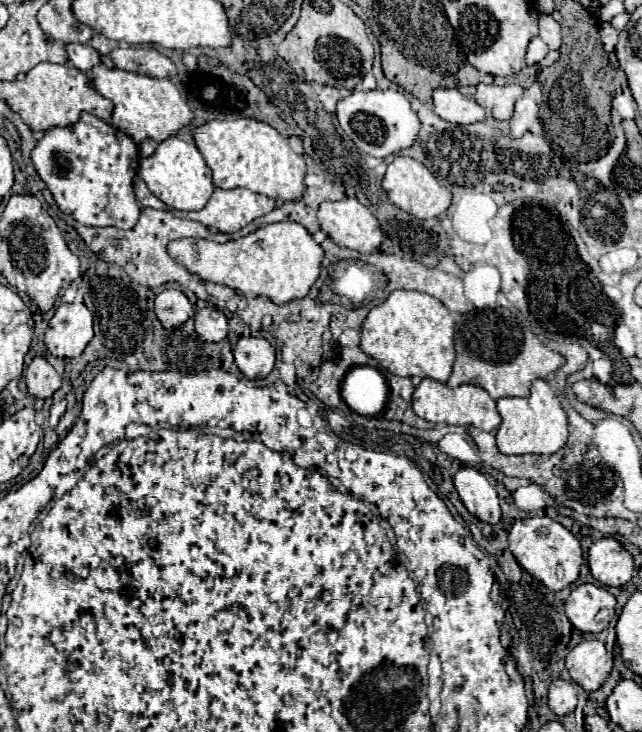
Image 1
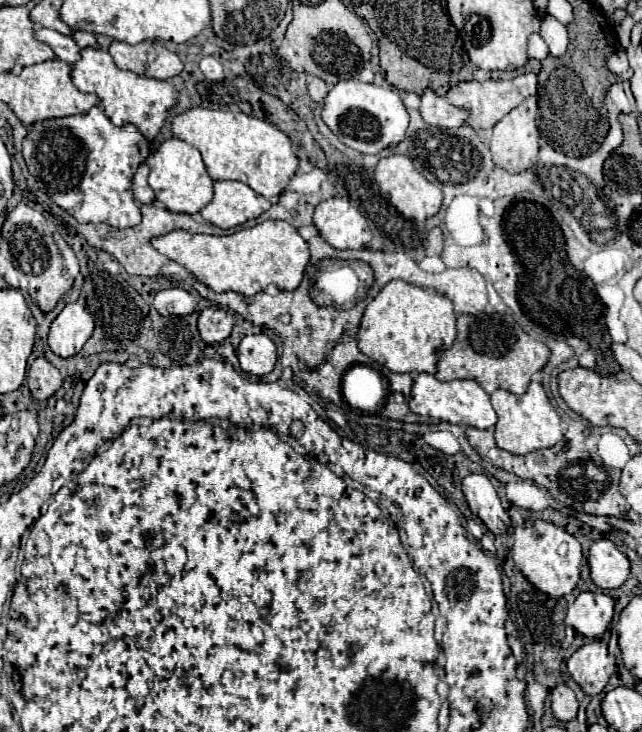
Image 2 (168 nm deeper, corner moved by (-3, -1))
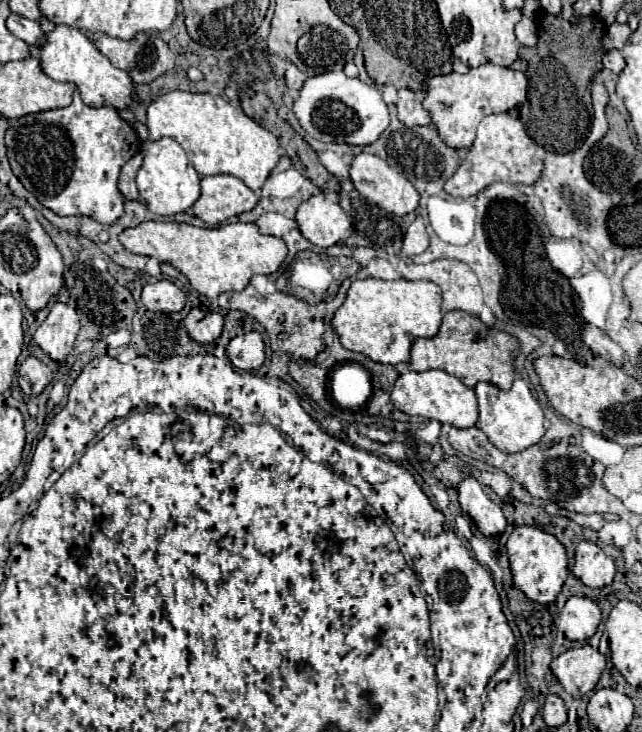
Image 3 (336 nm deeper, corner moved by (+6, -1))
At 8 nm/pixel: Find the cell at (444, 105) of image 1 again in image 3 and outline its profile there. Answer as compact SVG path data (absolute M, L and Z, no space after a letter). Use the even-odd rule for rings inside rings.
M400 89L398 95L400 95L400 101L396 103L396 107L398 107L398 117L404 125L408 127L432 125L432 115L424 109L422 99L414 91Z

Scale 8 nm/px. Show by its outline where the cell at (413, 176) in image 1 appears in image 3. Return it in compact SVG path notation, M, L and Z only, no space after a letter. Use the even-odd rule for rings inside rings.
M360 153L354 157L352 165L350 165L350 179L354 183L354 187L374 205L378 205L380 209L394 213L394 215L408 215L412 213L418 203L420 203L420 193L416 191L416 187L404 177L400 175L394 167L390 167L384 159L376 157L376 155L368 155L368 153Z

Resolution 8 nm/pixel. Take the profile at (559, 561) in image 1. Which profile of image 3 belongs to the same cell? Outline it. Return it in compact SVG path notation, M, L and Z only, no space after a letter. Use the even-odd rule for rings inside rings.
M522 525L514 527L512 535L508 537L506 551L510 559L514 585L536 603L552 603L562 591L562 585L568 577L568 555L564 545L552 533L546 533L538 527Z

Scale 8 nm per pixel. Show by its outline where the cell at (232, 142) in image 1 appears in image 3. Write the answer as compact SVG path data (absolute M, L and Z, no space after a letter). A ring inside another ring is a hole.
M186 91L166 93L148 105L146 127L154 141L162 137L176 139L184 147L186 155L190 155L190 161L200 175L234 175L254 193L262 189L264 181L280 161L278 139L246 117L240 107L234 107L216 95Z

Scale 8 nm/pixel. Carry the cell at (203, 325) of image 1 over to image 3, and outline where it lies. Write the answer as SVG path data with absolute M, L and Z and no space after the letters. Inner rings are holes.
M196 307L188 313L188 317L184 319L186 331L188 335L198 341L198 343L210 343L214 339L220 337L222 333L222 325L224 325L224 317L216 311L210 311L206 307Z

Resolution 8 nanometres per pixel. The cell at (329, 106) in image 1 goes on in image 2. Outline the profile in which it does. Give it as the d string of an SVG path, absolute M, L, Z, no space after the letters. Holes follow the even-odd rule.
M313 77L313 79L309 81L309 85L307 85L307 91L309 91L309 97L311 97L315 103L319 103L319 101L323 101L323 97L327 95L329 87L327 87L327 83L321 81L319 77Z

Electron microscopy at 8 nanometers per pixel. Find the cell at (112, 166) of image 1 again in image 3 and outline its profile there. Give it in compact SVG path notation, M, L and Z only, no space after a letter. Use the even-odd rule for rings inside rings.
M80 93L64 109L24 115L6 131L8 159L20 183L58 215L86 215L112 225L124 215L124 197L118 191L122 165L140 151L142 141L116 109L88 107Z

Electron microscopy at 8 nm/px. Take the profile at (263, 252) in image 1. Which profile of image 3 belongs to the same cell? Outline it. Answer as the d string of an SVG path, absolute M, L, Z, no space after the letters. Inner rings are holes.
M146 221L134 229L126 229L120 235L120 243L132 253L170 263L206 297L218 297L226 291L244 291L254 275L276 273L288 255L286 243L274 235L262 235L256 223L230 223L218 229L200 229L186 223Z

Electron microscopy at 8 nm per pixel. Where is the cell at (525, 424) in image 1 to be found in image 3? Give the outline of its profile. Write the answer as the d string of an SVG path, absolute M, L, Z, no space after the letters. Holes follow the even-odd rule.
M516 379L510 391L502 391L496 385L480 383L474 387L480 407L480 417L476 427L486 433L486 437L504 453L518 453L532 445L536 445L546 429L544 429L544 411L538 405L538 401L532 397L528 385L524 379Z

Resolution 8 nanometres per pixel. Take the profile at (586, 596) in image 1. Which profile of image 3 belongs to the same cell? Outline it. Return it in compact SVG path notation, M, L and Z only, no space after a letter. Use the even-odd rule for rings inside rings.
M570 597L562 613L554 619L554 628L570 641L586 641L596 633L600 607L588 597Z

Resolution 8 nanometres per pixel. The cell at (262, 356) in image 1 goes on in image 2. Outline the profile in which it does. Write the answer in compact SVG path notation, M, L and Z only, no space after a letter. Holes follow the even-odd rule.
M265 333L247 335L237 347L237 357L245 373L265 375L275 367L277 347Z

